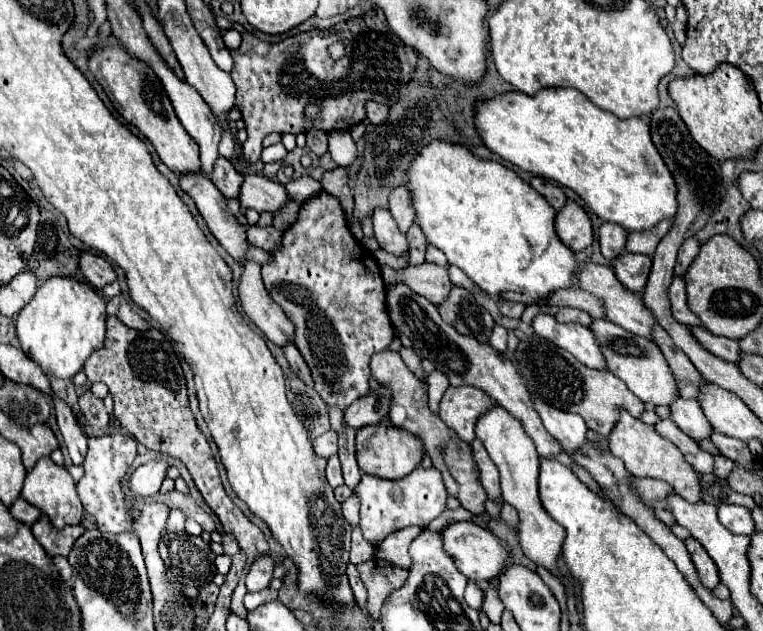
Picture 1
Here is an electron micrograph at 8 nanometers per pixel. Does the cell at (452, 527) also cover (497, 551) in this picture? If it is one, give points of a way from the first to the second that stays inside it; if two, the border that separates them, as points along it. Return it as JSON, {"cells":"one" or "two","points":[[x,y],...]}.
{"cells":"one","points":[[484,535]]}

